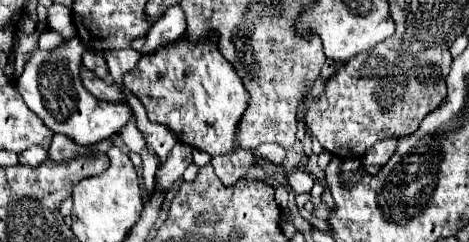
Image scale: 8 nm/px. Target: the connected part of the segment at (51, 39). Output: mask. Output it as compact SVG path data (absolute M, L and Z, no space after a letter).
M42 31L42 35L40 35L40 49L44 49L44 51L52 51L62 43L64 43L64 37L56 31Z

